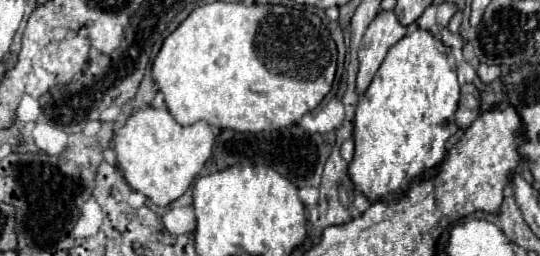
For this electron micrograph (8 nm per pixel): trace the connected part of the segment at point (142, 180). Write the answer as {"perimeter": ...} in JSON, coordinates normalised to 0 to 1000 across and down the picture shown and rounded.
{"perimeter":[[[267,422],[248,438],[230,500],[211,523],[211,586],[219,609],[219,656],[233,711],[274,766],[293,805],[311,805],[330,781],[393,617],[396,555],[407,504],[385,477],[363,477],[356,492],[333,492],[307,422]]]}

